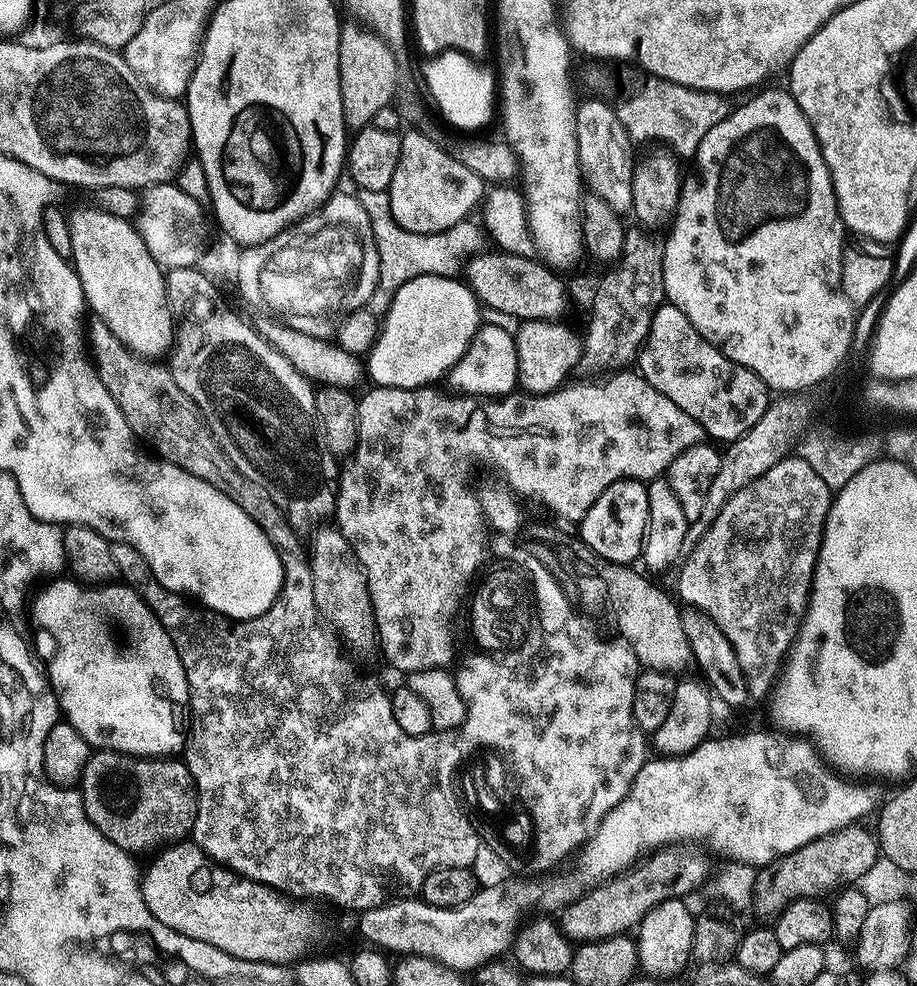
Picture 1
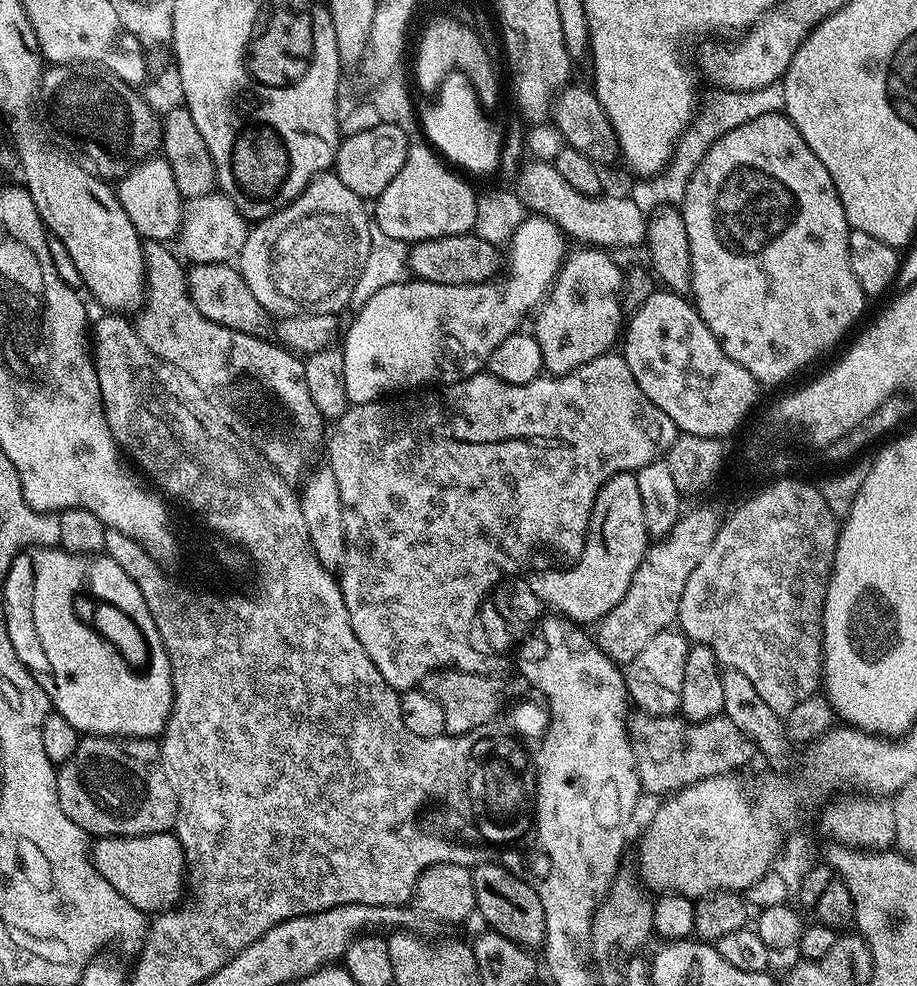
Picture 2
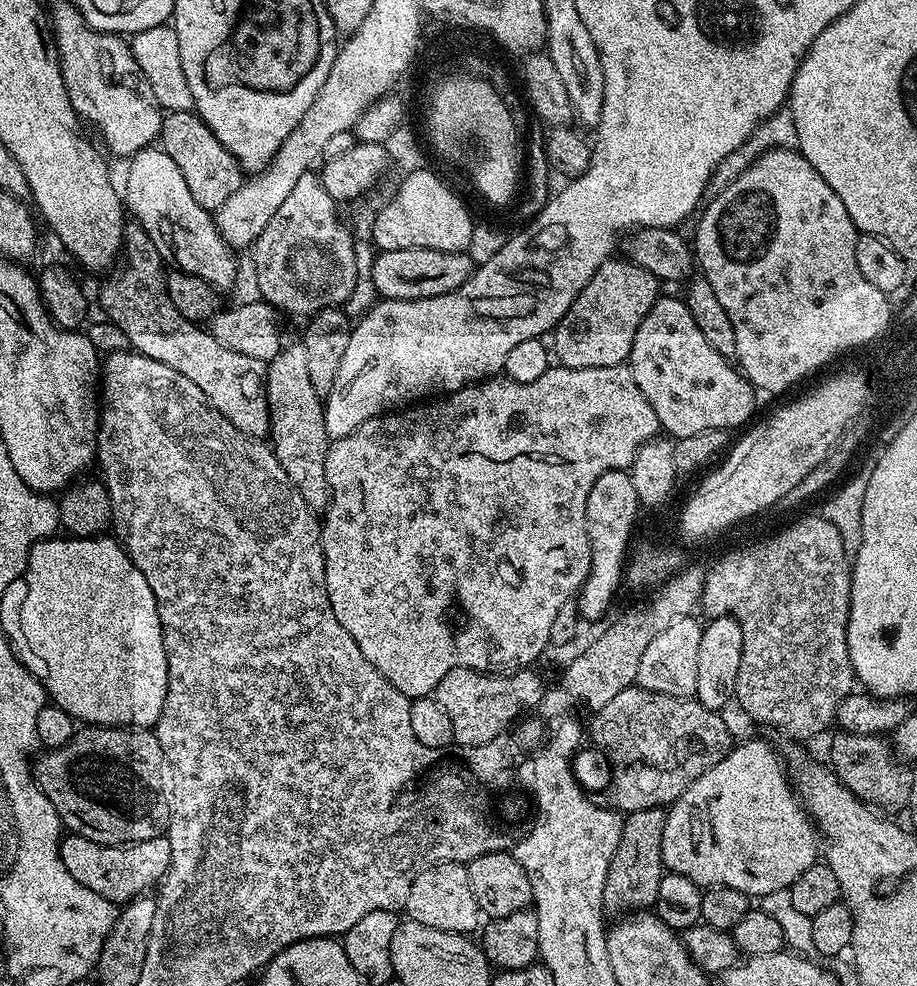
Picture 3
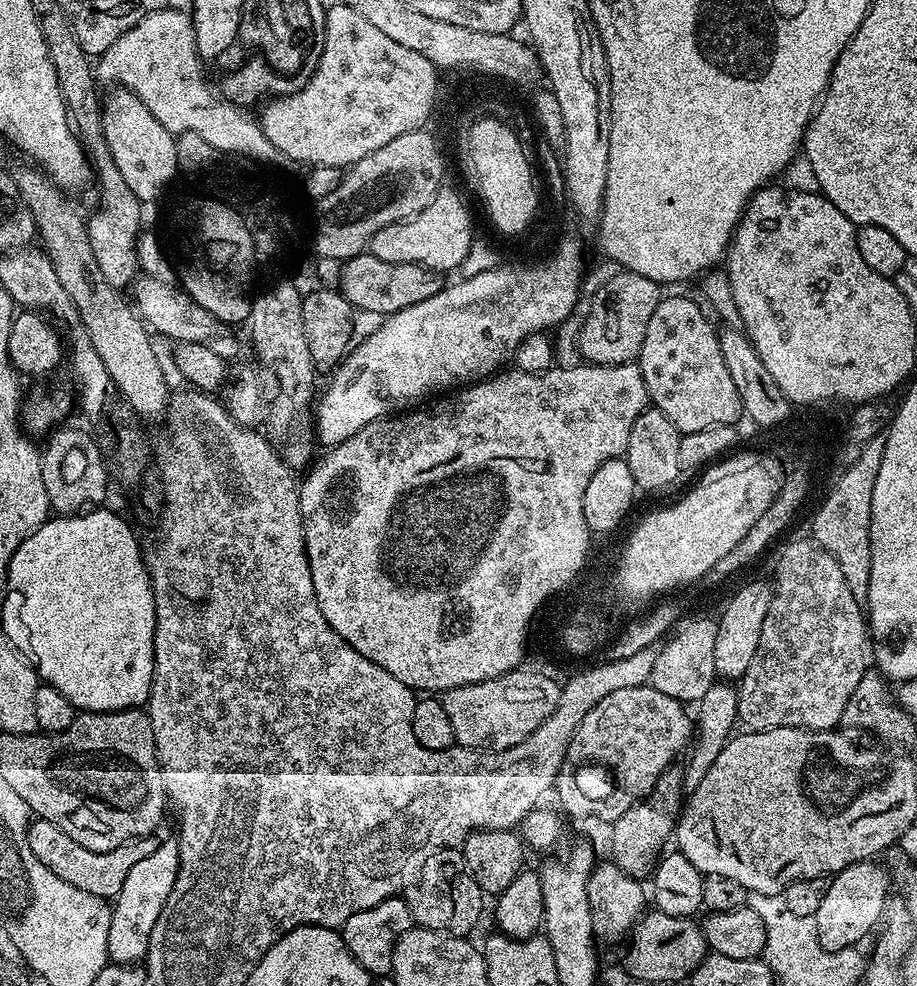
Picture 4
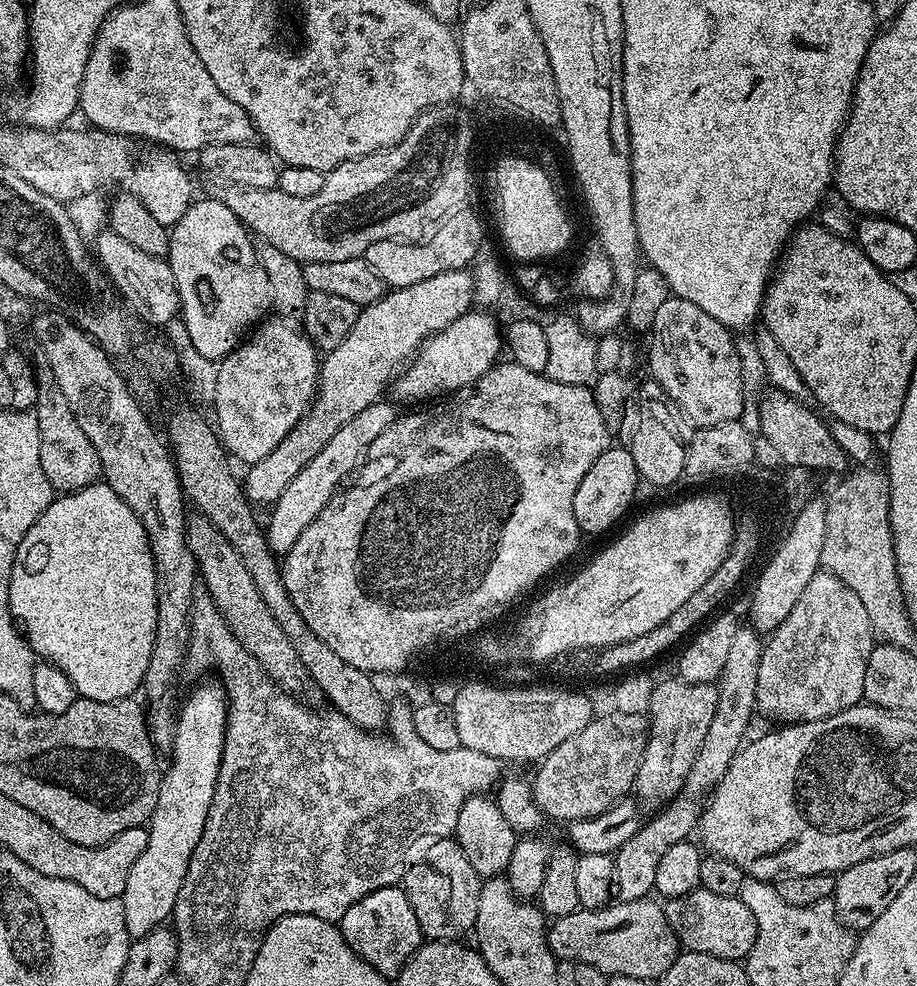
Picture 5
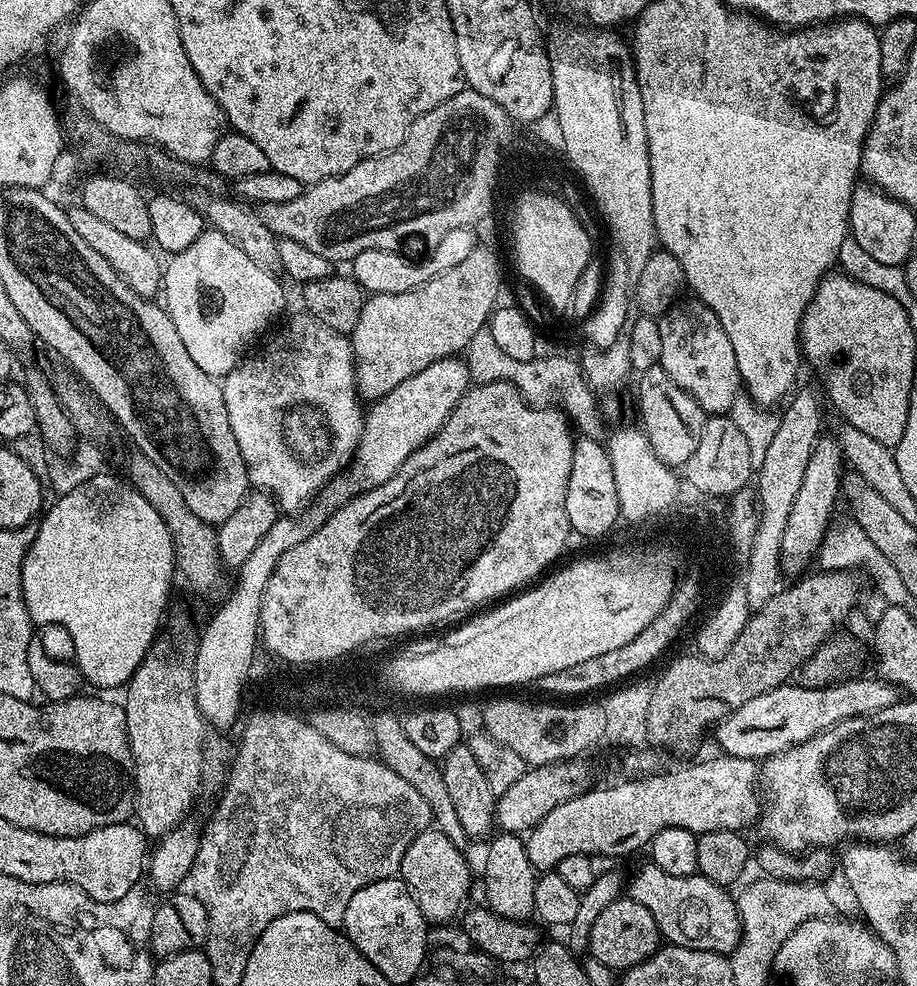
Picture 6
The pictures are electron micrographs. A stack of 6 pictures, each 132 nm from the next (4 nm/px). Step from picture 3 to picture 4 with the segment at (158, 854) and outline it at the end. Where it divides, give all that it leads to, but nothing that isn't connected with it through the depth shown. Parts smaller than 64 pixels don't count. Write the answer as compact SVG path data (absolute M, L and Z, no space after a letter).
M36 818L29 823L28 841L30 850L50 874L62 878L62 882L70 882L70 886L78 886L78 890L86 890L86 894L94 894L101 898L114 898L122 890L122 882L126 882L126 874L130 874L132 867L142 858L150 858L154 854L158 840L155 835L141 836L138 840L129 840L128 843L118 846L109 852L95 852L86 850L66 830L54 826L54 822Z

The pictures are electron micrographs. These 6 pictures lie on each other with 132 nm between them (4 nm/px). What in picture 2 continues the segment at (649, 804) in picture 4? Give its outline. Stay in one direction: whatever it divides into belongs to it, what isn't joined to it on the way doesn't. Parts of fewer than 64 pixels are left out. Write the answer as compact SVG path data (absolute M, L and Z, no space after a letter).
M621 863L616 879L608 895L598 907L592 919L592 959L597 965L608 964L611 960L627 958L639 952L653 935L654 900L649 889L642 886L640 874L635 863Z

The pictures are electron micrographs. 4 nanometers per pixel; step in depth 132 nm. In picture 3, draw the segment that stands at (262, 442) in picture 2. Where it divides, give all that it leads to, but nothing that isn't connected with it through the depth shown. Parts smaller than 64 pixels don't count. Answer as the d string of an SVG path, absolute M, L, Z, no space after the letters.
M135 222L125 223L124 242L122 245L122 264L124 269L117 276L112 276L100 288L100 304L104 312L116 323L116 328L129 340L135 351L141 352L146 358L154 358L154 362L162 362L170 366L170 370L178 370L208 401L228 419L235 428L249 434L268 432L268 403L264 393L265 361L250 358L246 354L238 354L238 350L230 350L222 346L208 331L207 327L186 319L178 310L174 310L174 302L170 302L170 294L166 290L166 267L160 261L159 243L150 242L150 234L146 234L143 226Z

